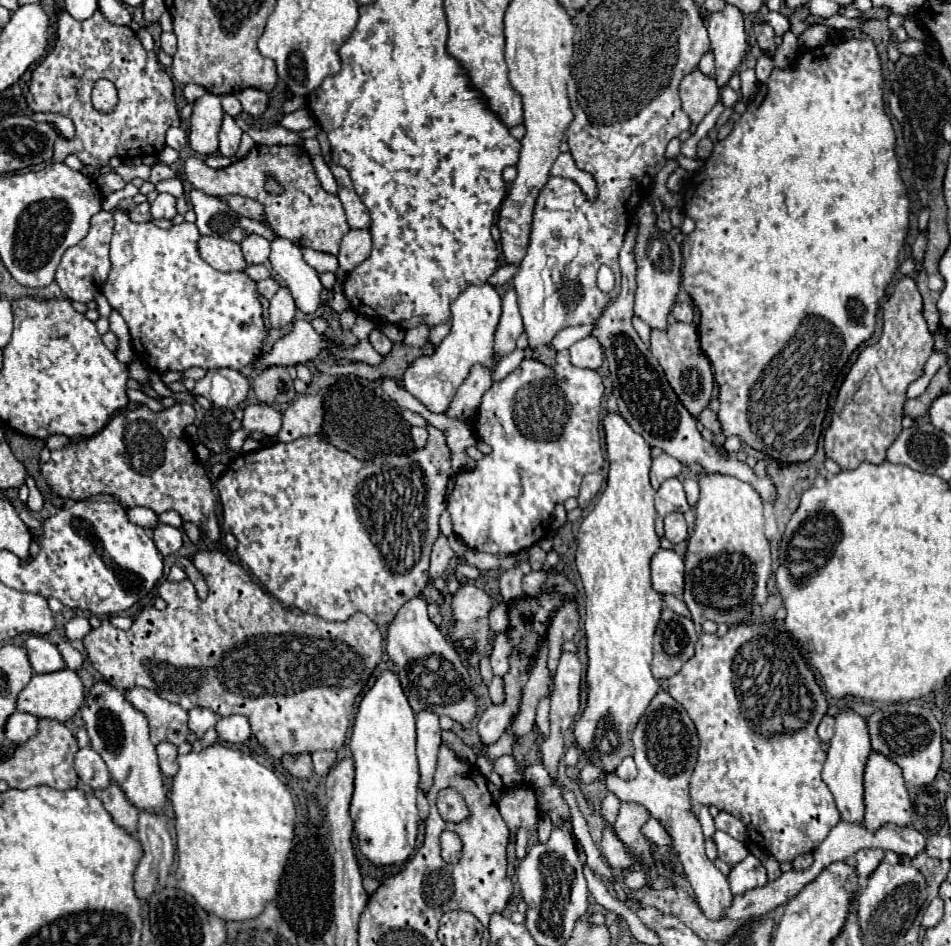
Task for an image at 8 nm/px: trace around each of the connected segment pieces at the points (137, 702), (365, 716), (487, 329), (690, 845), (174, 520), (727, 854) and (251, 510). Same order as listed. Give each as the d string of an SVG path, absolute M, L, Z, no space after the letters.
M132 688L126 692L126 700L140 712L146 714L150 722L150 738L152 744L160 744L164 740L180 746L188 736L188 712L162 700L156 692L148 688Z
M382 670L374 686L364 694L350 738L350 750L356 766L354 796L350 816L358 834L362 854L376 866L402 864L416 850L418 834L418 760L416 756L416 718L392 670Z
M480 284L480 286L468 286L460 296L450 304L452 322L450 322L450 334L442 340L442 344L436 348L432 356L418 358L406 372L404 372L404 388L420 400L430 412L442 414L448 410L448 404L452 402L456 390L466 380L470 368L474 364L492 366L494 356L494 334L496 326L502 314L502 300L492 284Z
M660 690L652 698L644 716L638 720L632 742L638 776L624 784L610 784L610 780L604 780L604 786L612 794L616 794L622 802L642 804L644 808L648 808L650 816L654 816L664 824L664 828L672 836L672 846L684 866L684 874L694 888L694 896L702 914L710 920L722 920L724 908L732 904L734 896L730 892L728 878L708 860L704 852L702 828L696 814L692 812L688 796L688 780L696 766L696 750L698 750L698 736L692 720L688 718L686 710L676 700L670 698L668 692Z
M168 510L168 512L164 512L164 514L160 514L160 516L158 516L158 524L170 524L170 526L180 528L180 526L182 526L182 518L180 518L180 514L178 514L178 512Z
M716 830L714 834L714 842L718 846L718 856L720 860L724 860L730 866L736 866L740 860L744 860L744 856L748 856L748 848L744 842L728 836L726 832Z
M426 426L430 432L428 444L422 450L416 450L408 456L382 456L374 460L358 460L348 452L338 450L332 446L326 436L314 434L314 436L302 436L294 442L276 442L272 446L258 448L250 454L240 454L228 468L226 472L216 480L216 488L220 494L222 502L222 528L226 532L232 532L238 540L236 544L236 554L240 556L240 561L252 573L254 578L268 588L268 592L276 596L284 606L296 606L302 612L316 614L324 620L348 620L348 616L356 612L364 612L372 622L378 626L388 626L396 612L412 600L412 596L418 596L420 590L428 584L428 568L430 568L430 550L434 540L438 538L438 518L446 508L446 498L454 488L454 472L450 468L450 450L446 446L444 434L436 430L434 426Z

